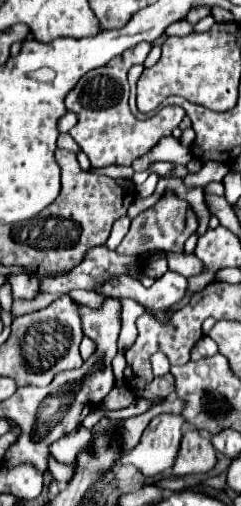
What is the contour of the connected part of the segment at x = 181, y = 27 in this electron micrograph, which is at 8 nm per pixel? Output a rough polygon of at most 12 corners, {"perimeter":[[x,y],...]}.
{"perimeter":[[185,19],[167,27],[167,35],[189,35],[193,25]]}

